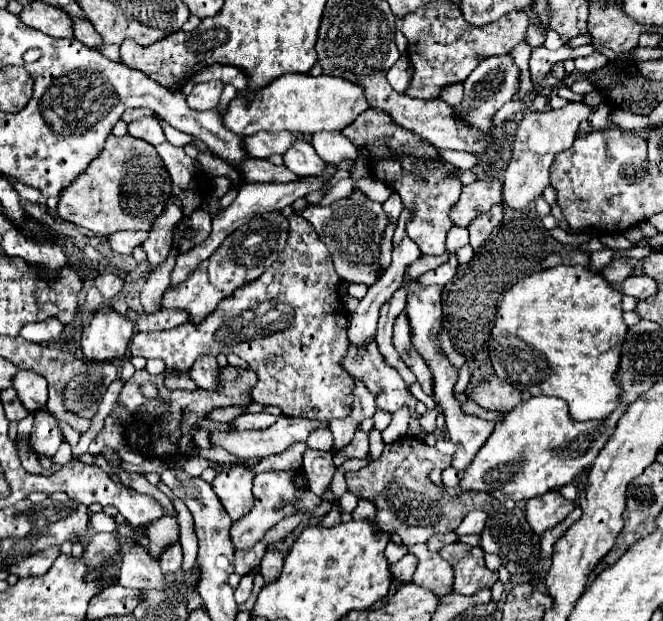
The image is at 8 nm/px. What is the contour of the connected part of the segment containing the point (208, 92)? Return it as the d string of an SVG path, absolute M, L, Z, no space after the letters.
M213 79L209 83L199 83L193 85L191 95L187 97L187 105L195 111L207 111L215 109L215 103L219 103L219 95L223 91L223 83Z

